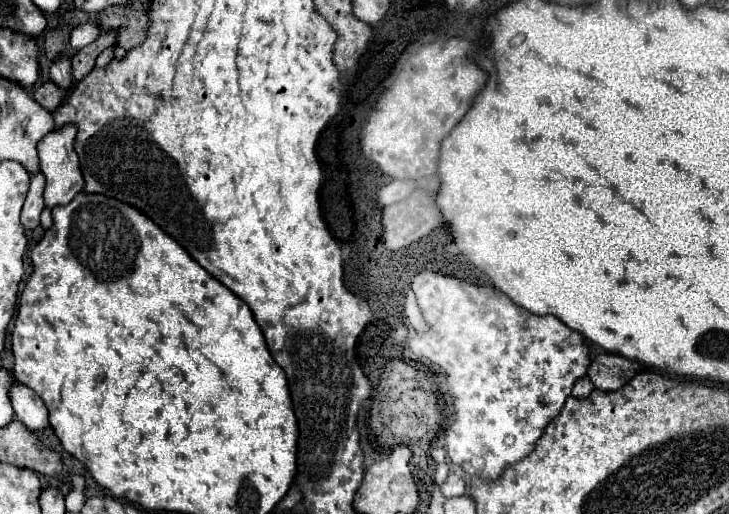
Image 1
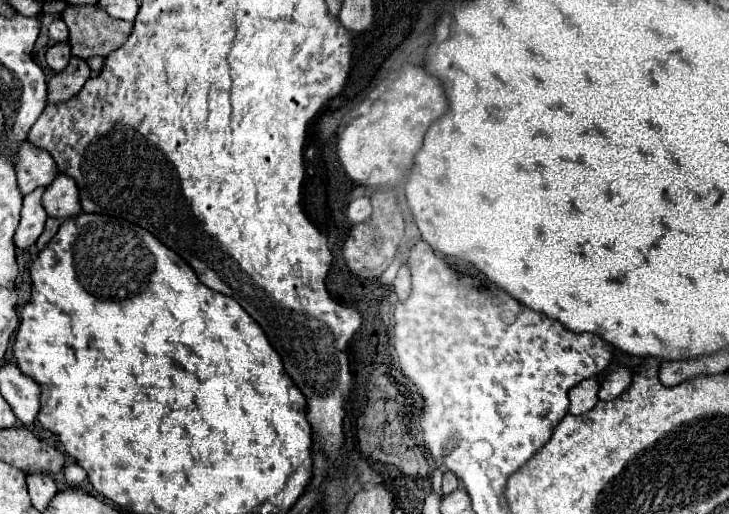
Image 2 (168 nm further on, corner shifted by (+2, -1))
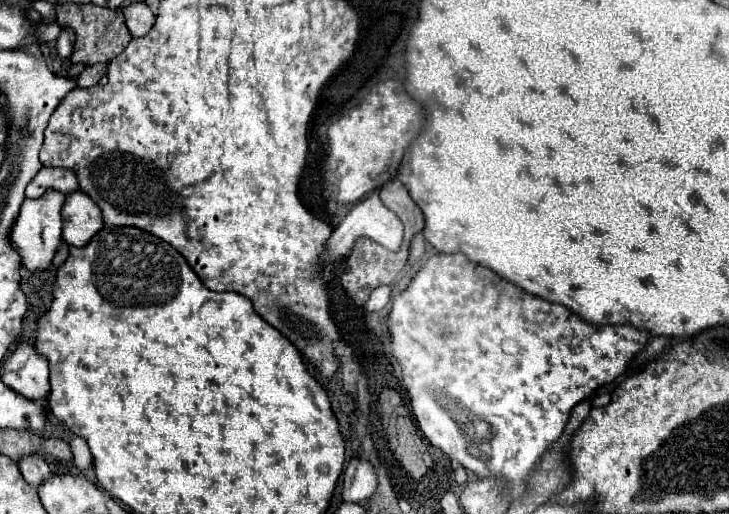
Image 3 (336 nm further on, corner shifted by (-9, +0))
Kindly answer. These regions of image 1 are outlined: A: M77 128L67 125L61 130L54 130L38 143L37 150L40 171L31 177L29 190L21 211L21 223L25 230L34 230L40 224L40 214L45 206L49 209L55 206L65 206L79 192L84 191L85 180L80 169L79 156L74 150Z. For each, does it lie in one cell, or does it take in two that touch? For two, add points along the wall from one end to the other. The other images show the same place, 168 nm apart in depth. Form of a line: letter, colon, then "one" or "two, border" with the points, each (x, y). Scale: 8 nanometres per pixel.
A: two, border (41, 170), (44, 176), (42, 196), (45, 205)

